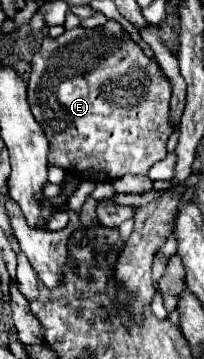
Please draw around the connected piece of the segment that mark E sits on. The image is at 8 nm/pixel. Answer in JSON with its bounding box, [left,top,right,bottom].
[29,21,171,183]

